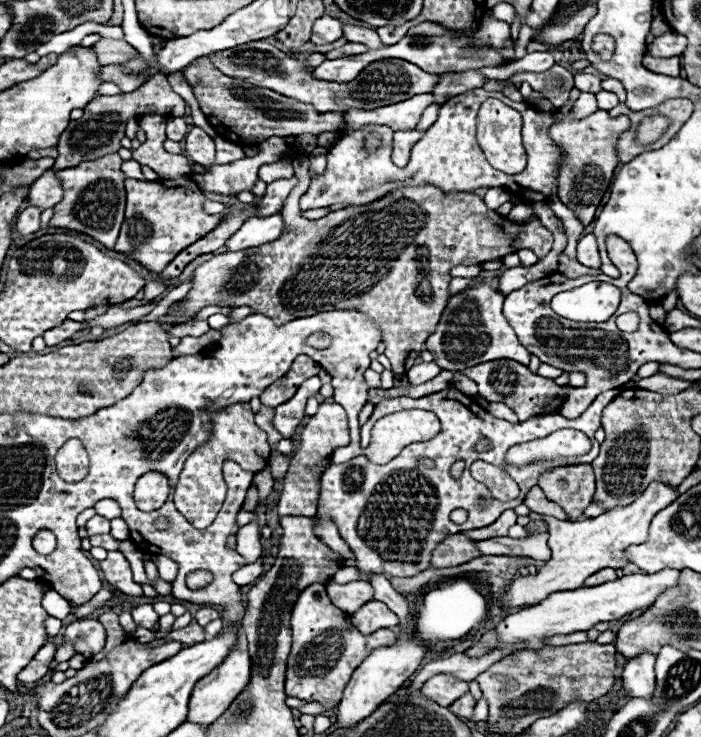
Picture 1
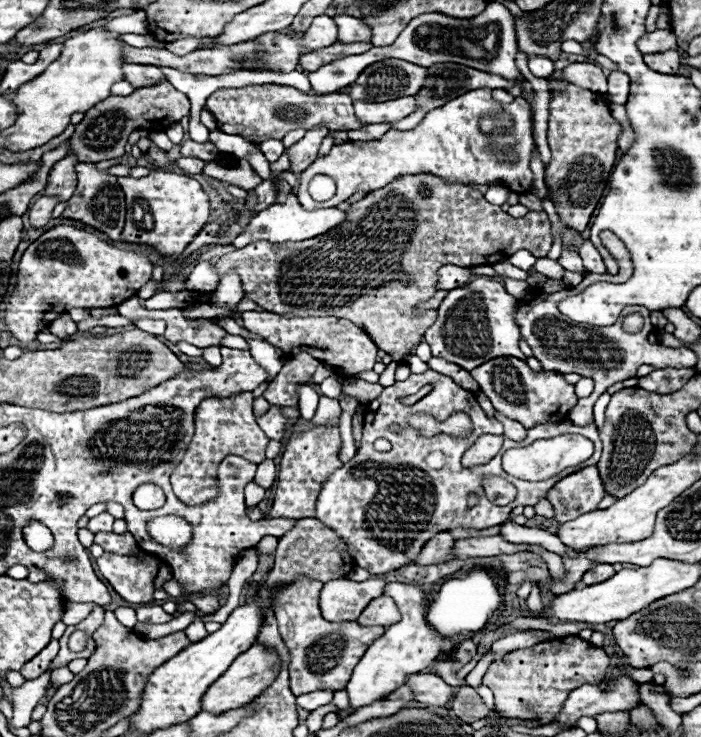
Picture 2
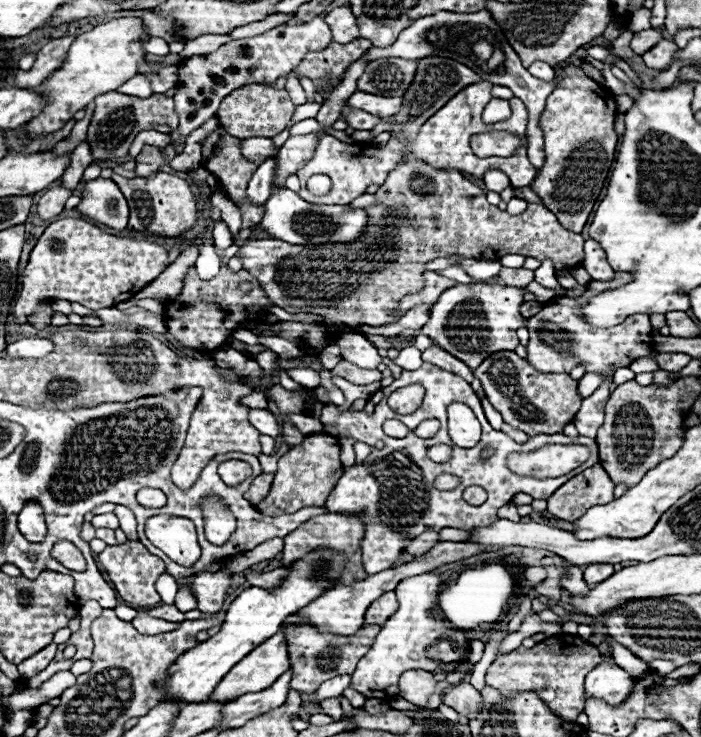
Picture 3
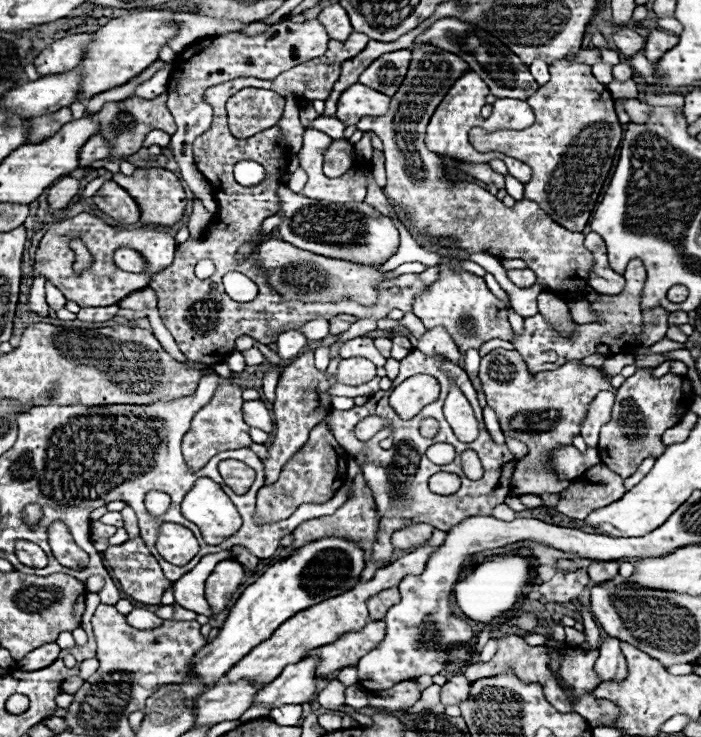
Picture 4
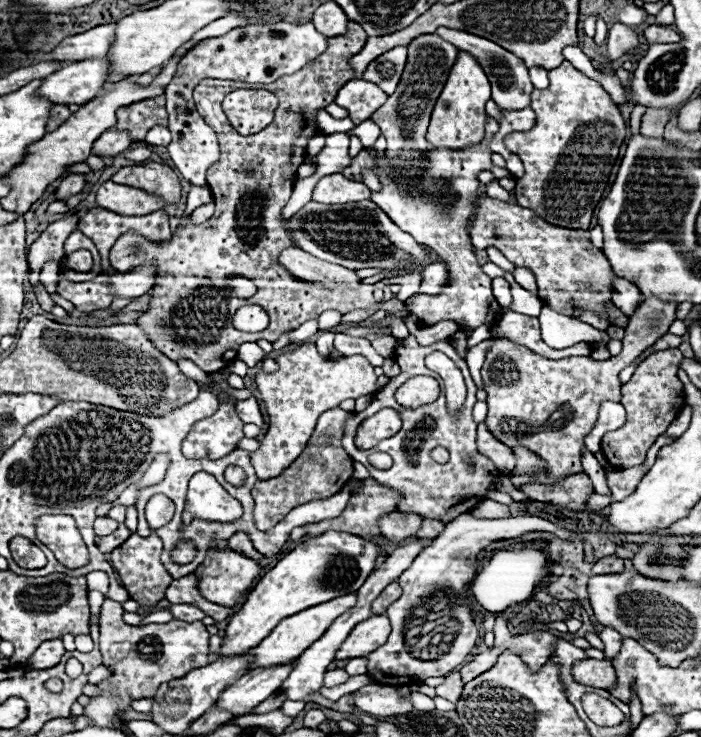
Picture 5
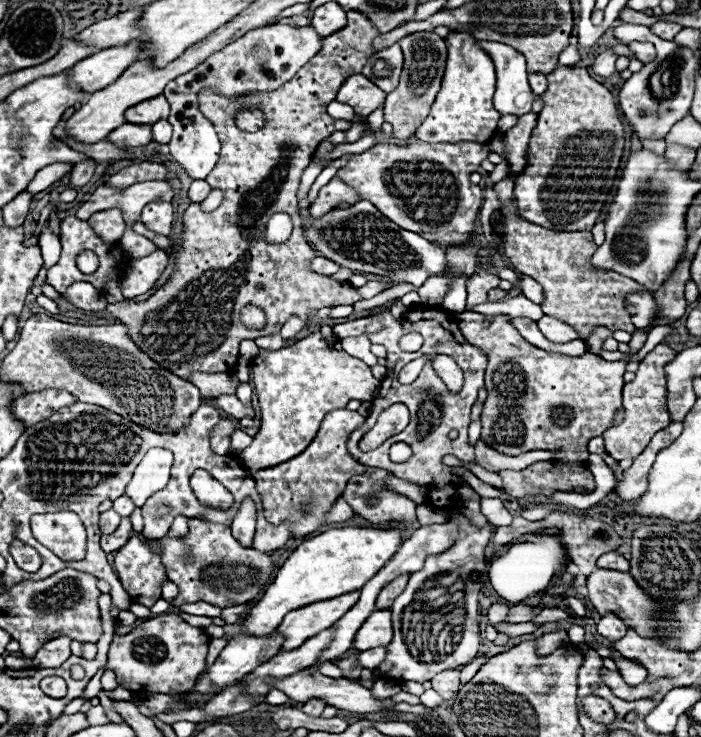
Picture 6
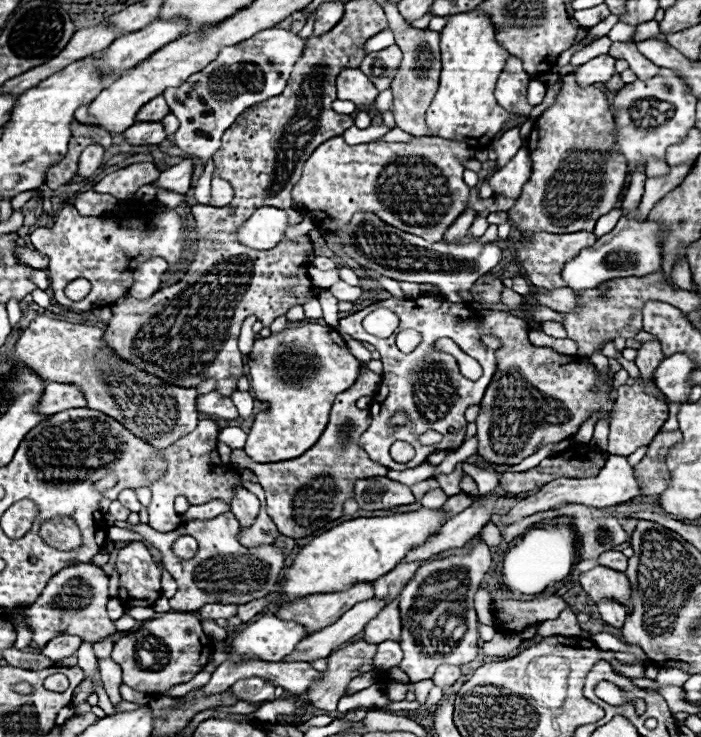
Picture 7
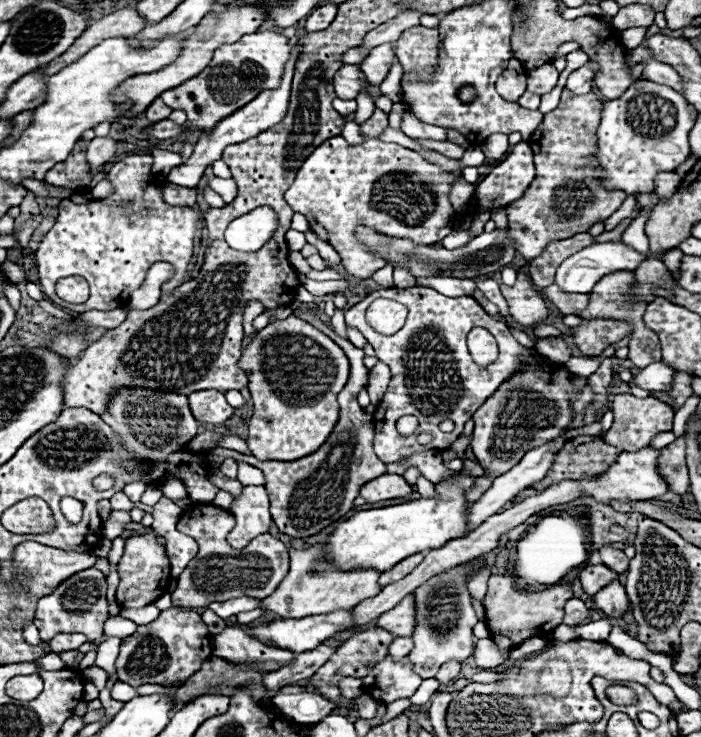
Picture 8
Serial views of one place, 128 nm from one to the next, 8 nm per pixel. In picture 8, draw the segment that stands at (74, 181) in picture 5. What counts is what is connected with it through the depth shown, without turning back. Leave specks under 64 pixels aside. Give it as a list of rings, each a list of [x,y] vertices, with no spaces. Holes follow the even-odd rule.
[[[94,138],[90,144],[88,144],[88,150],[86,150],[86,162],[88,166],[94,170],[94,168],[100,168],[102,164],[106,164],[114,152],[116,152],[116,140],[112,138]]]

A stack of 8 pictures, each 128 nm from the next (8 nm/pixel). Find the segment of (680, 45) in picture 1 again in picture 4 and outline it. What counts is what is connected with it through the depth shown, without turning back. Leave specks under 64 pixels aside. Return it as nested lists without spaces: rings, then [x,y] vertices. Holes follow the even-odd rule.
[[[618,28],[612,34],[612,40],[614,40],[616,50],[620,50],[624,56],[632,56],[632,54],[644,50],[644,46],[646,46],[646,38],[642,38],[640,34],[636,34],[630,28]]]

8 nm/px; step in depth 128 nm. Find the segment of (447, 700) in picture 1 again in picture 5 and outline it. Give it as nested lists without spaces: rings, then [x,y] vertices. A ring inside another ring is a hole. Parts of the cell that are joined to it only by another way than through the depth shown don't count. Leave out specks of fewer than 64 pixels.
[[[368,684],[354,694],[354,704],[360,712],[366,712],[370,716],[398,716],[414,710],[410,688],[406,684]]]

